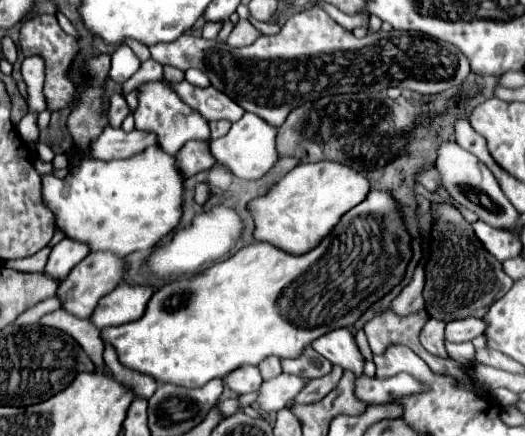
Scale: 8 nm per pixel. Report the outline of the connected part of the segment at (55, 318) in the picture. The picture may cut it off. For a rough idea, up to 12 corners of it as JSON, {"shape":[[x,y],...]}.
{"shape":[[65,309],[39,321],[45,327],[67,331],[103,365],[101,331]]}

